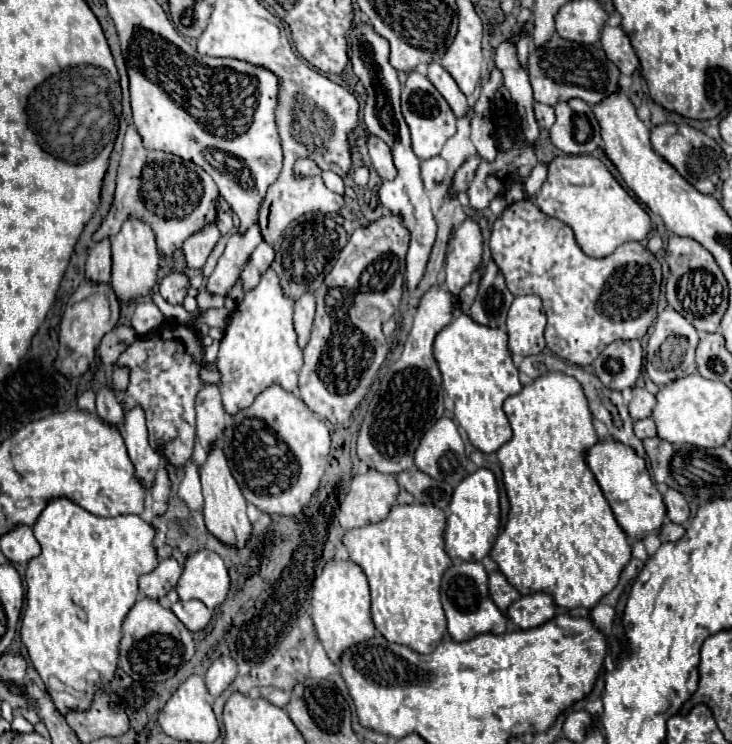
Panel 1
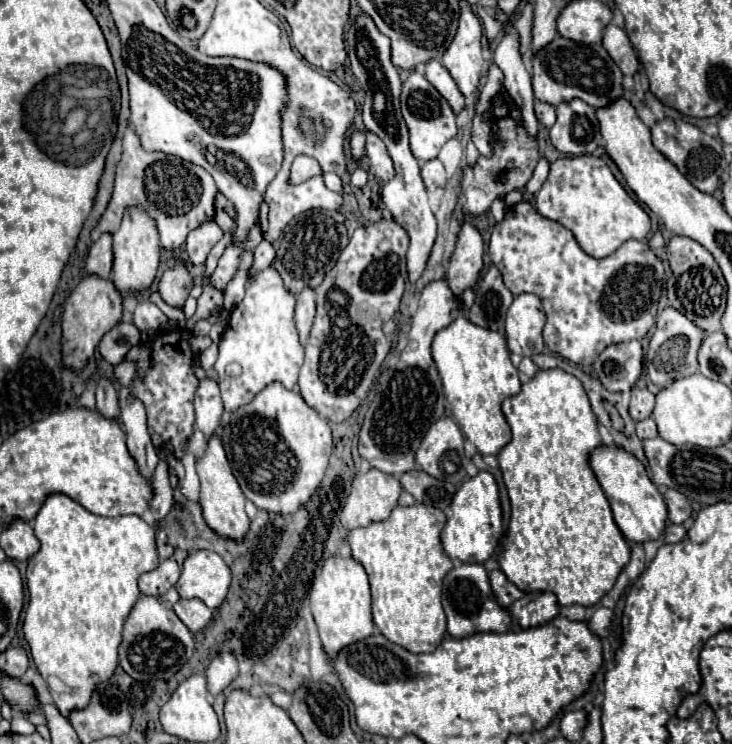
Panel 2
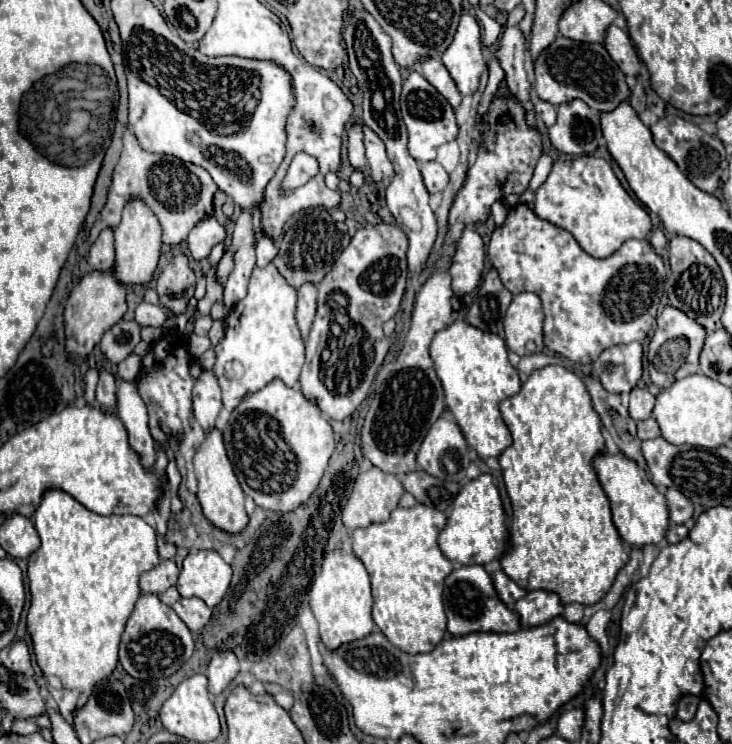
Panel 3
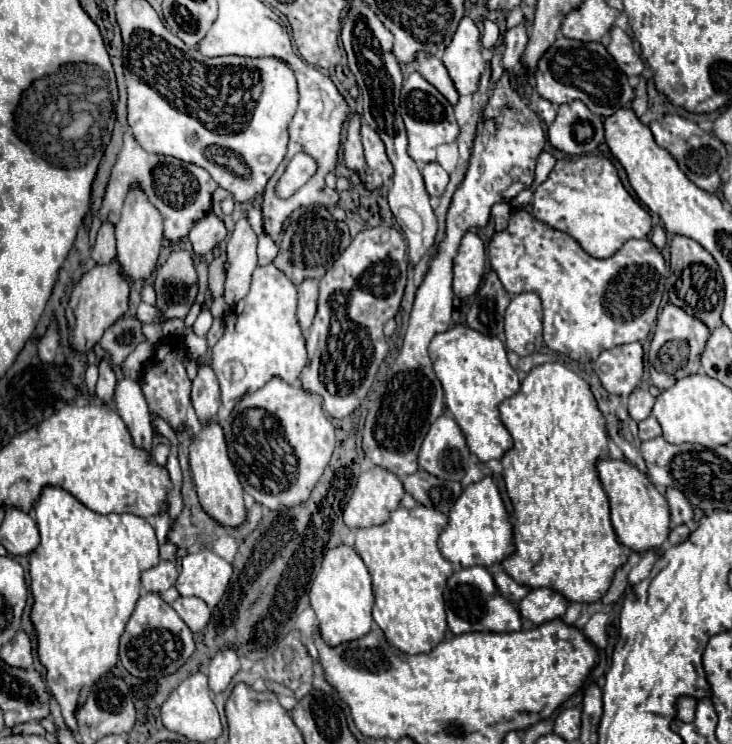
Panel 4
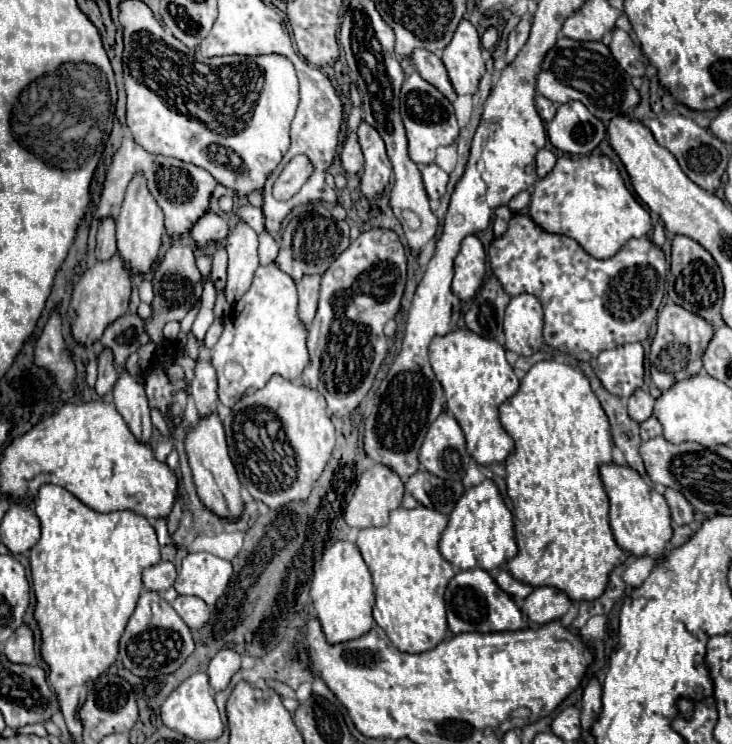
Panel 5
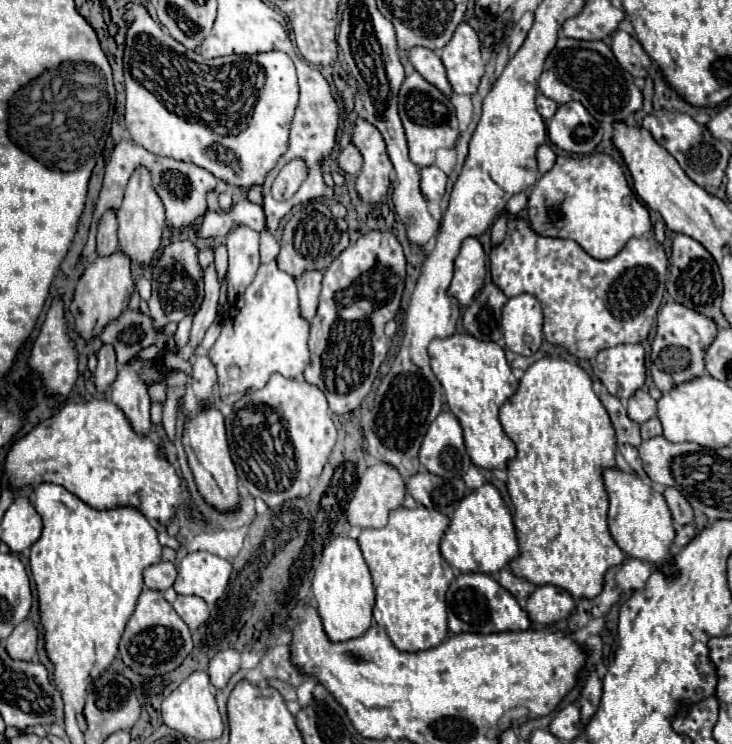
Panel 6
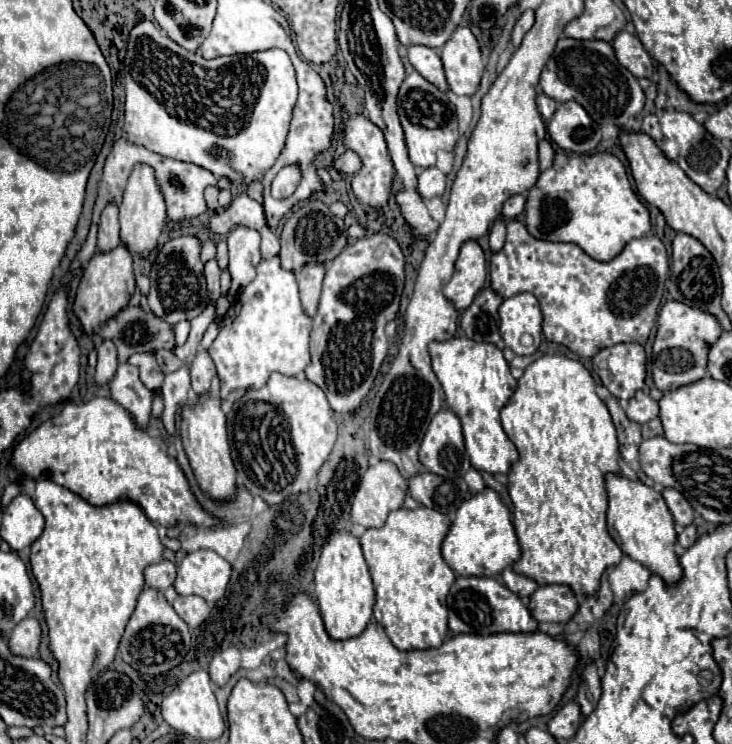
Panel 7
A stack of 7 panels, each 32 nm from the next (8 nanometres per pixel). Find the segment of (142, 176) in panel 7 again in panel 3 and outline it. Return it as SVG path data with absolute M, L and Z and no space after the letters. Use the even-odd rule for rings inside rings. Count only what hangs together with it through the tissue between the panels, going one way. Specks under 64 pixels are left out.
M130 198L122 212L122 222L114 230L116 238L116 278L126 284L148 284L154 276L154 270L158 266L158 256L162 248L162 228L158 222L158 216L146 202L140 198Z

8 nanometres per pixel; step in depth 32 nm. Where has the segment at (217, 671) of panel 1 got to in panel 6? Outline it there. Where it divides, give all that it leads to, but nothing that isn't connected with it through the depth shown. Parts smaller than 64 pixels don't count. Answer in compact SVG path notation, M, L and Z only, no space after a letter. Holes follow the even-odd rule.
M234 648L222 650L218 652L212 660L210 660L210 668L208 668L208 676L210 682L216 688L224 688L230 680L232 674L236 674L240 670L240 652Z

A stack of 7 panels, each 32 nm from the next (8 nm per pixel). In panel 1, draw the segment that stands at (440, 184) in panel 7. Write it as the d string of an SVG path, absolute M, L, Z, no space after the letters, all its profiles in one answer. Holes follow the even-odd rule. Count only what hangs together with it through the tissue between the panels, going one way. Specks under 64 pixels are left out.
M440 156L422 162L422 182L428 190L444 184L446 180L446 162Z

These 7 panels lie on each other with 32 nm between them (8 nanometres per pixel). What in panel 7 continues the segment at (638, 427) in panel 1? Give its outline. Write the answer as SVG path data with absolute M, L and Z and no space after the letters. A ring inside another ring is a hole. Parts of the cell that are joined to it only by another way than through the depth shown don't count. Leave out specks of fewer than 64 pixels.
M654 418L646 424L642 424L642 438L652 438L652 436L658 436L658 434L664 434L660 418Z

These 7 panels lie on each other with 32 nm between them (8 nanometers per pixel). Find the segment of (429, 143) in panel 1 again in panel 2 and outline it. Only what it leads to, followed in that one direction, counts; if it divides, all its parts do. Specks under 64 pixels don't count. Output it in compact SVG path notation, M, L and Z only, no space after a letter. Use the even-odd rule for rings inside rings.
M407 71L409 71L409 76L404 82L402 98L400 98L402 116L404 116L404 122L406 122L408 132L410 132L410 150L414 154L414 158L420 162L426 162L426 160L436 158L440 146L458 134L456 116L454 116L450 104L442 98L442 94L420 72Z

